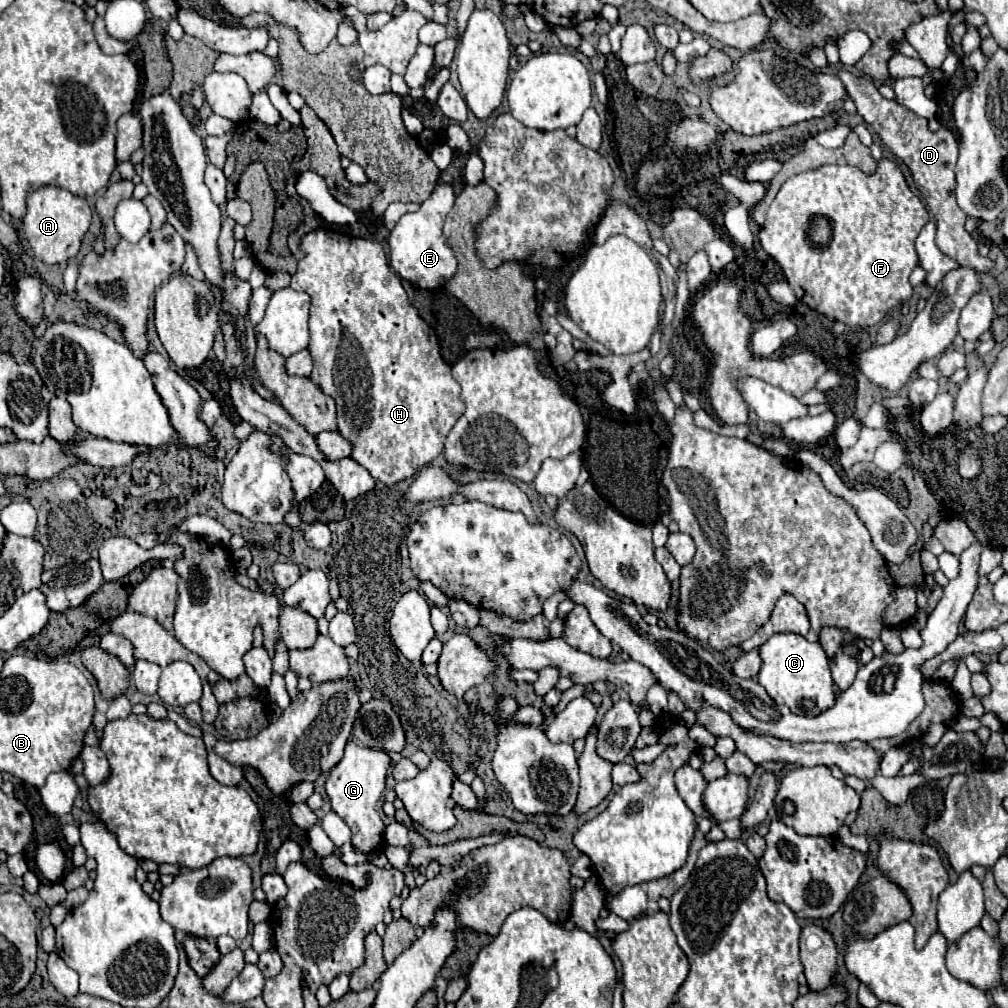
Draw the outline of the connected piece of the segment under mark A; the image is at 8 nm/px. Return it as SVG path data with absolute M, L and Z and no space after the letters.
M42 186L36 192L30 192L28 212L22 218L22 230L28 240L32 254L44 264L62 264L78 254L82 238L90 226L90 208L84 198L74 196L72 192L56 186Z

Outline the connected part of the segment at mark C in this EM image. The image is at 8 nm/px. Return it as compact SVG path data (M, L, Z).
M794 632L774 634L764 646L758 648L762 658L762 668L758 672L758 682L766 688L776 704L788 706L794 714L814 716L832 708L836 698L836 688L830 676L830 664L826 652L818 642L810 642Z

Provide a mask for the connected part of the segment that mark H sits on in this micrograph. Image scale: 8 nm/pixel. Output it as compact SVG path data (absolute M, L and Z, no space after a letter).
M316 230L304 236L302 240L302 250L306 252L306 256L298 262L298 270L292 276L290 286L302 292L308 292L312 296L312 308L310 308L310 352L312 358L316 360L316 368L312 370L312 380L316 380L316 384L328 392L328 396L332 396L336 400L336 410L338 410L338 432L342 436L348 436L348 440L352 440L354 444L354 452L352 458L362 464L374 480L380 480L384 484L394 484L406 478L412 478L420 468L428 466L430 462L434 462L438 458L438 454L444 450L444 440L448 436L448 432L452 430L452 426L456 424L456 420L462 416L464 412L464 400L460 398L460 384L452 378L450 366L445 362L440 353L440 345L438 339L432 330L432 326L428 322L424 322L418 314L418 310L408 302L406 290L402 288L402 282L398 278L396 272L392 272L388 258L384 254L384 248L378 242L372 240L352 237L332 230Z

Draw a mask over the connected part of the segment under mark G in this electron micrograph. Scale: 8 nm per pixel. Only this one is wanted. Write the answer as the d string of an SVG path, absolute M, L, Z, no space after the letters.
M350 740L346 744L344 758L330 770L326 780L326 792L332 802L332 810L348 824L352 832L352 846L362 854L378 852L384 848L382 834L386 830L386 824L380 818L380 814L374 810L374 806L384 792L384 782L390 766L392 760L384 750L362 748Z

